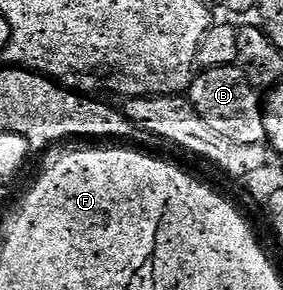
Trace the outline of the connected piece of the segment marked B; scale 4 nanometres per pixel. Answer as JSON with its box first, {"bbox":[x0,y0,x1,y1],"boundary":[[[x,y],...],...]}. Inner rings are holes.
{"bbox":[190,65,267,146],"boundary":[[[239,65],[223,66],[200,70],[193,77],[190,97],[198,116],[218,132],[218,136],[226,136],[226,140],[234,140],[237,144],[263,146],[267,143],[266,124],[264,123],[264,107],[257,87],[253,86]]]}

